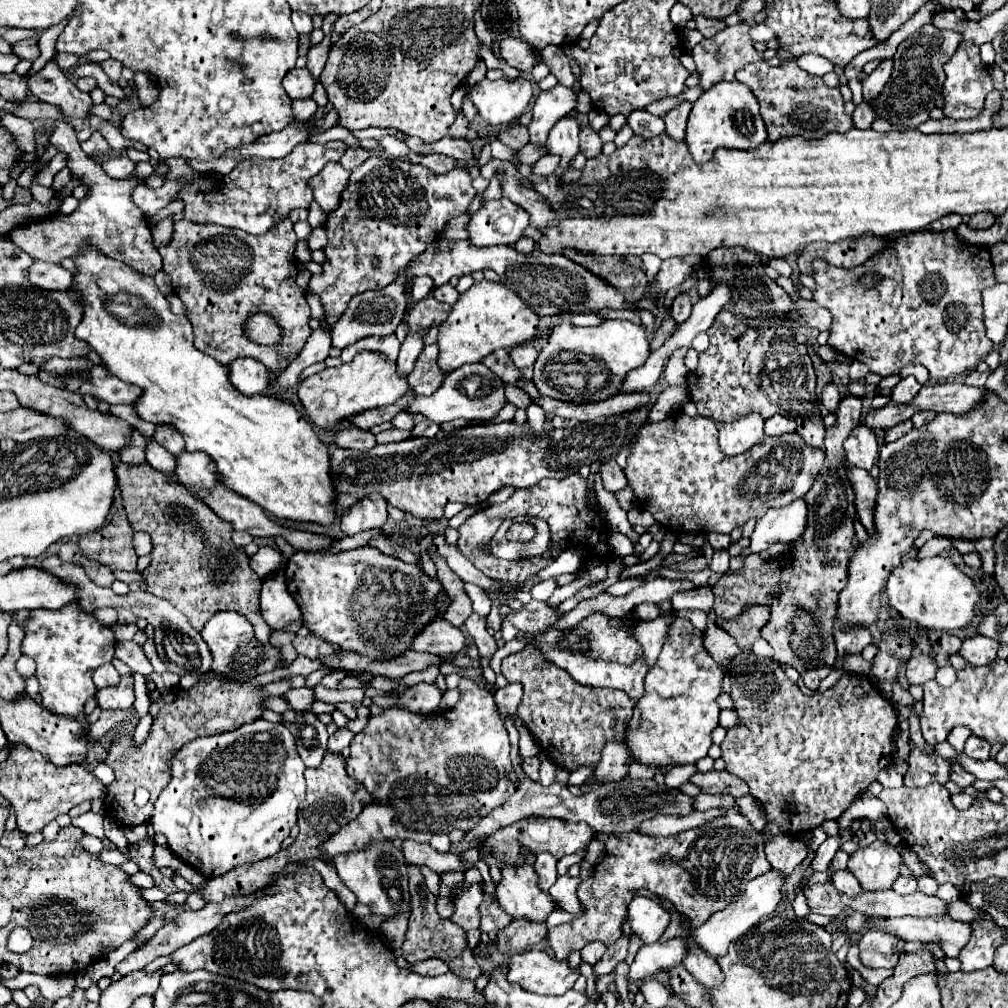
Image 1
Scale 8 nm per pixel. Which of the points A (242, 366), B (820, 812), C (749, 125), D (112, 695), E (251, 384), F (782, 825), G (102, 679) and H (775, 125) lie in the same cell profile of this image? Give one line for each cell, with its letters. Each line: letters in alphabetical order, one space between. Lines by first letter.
A E
B F
C
D
G
H

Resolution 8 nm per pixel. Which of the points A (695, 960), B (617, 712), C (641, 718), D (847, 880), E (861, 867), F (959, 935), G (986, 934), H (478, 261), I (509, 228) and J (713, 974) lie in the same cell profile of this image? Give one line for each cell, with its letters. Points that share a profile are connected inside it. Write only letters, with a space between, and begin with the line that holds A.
A J
B
C
D
E
F
G
H
I

